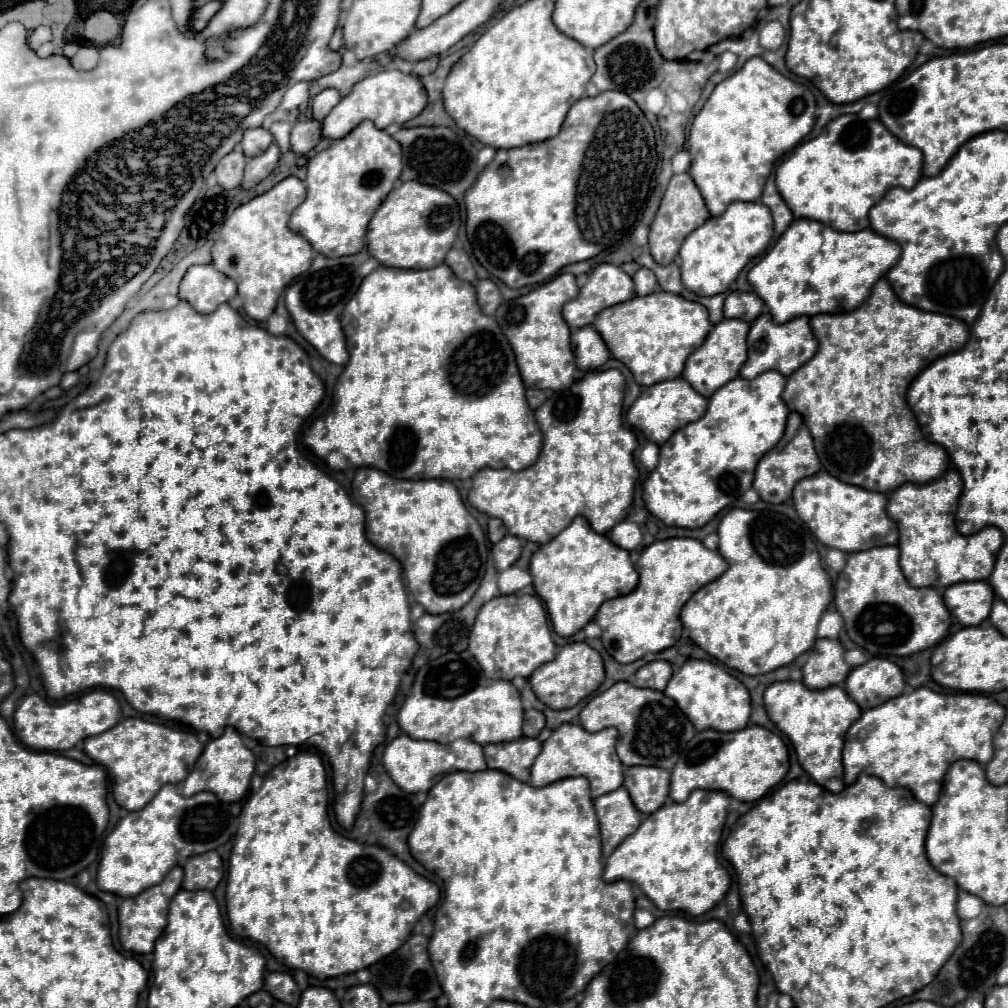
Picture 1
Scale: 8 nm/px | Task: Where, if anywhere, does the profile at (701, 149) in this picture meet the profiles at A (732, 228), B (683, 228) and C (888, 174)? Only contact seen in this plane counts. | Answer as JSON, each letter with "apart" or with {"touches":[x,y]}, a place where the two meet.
{"A":{"touches":[734,201]},"B":{"touches":[700,193]},"C":{"touches":[787,153]}}

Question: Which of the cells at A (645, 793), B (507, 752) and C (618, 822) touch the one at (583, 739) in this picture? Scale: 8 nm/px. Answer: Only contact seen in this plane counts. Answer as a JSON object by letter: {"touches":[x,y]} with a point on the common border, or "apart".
{"A":{"touches":[623,776]},"B":{"touches":[533,762]},"C":{"touches":[608,792]}}

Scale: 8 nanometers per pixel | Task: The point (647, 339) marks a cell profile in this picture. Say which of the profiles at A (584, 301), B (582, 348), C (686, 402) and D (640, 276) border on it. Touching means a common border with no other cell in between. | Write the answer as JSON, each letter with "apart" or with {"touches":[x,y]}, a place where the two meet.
{"A":{"touches":[611,306]},"B":{"touches":[602,339]},"C":{"touches":[661,380]},"D":{"touches":[648,294]}}

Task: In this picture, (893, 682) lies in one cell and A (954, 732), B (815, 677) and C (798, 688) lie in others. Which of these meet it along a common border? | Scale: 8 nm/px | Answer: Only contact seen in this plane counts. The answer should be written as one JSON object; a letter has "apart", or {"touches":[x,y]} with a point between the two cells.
{"A":{"touches":[884,702]},"B":{"touches":[847,676]},"C":{"touches":[852,699]}}

